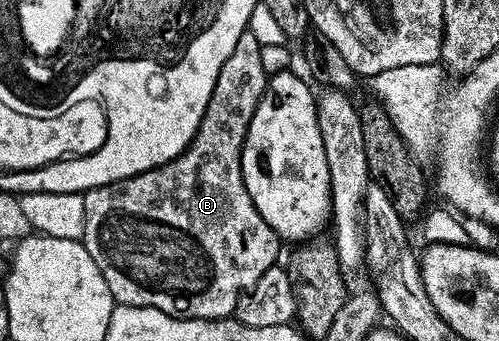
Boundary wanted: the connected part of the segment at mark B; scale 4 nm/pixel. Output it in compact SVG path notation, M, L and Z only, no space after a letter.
M246 30L235 42L235 50L227 57L227 62L219 70L219 78L215 78L215 90L211 90L211 102L207 102L207 110L201 119L199 130L193 136L188 148L181 155L172 160L170 164L164 164L158 168L152 168L146 172L135 174L131 178L116 180L103 186L95 186L83 194L84 198L84 234L82 244L95 258L95 264L111 290L114 301L127 306L147 306L159 310L179 319L205 319L222 320L232 317L236 310L236 303L241 295L255 287L256 282L263 276L267 268L276 265L278 261L281 239L277 232L271 230L271 226L255 210L251 198L247 194L247 186L243 182L243 170L241 169L241 155L243 154L243 142L247 138L247 126L251 126L251 114L255 114L255 106L259 106L259 98L263 98L267 83L267 71L265 72L265 56L259 39Z

